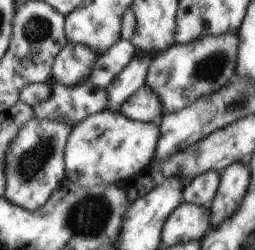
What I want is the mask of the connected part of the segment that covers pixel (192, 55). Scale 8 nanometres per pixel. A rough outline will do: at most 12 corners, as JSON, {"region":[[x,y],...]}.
{"region":[[239,32],[174,44],[145,84],[163,112],[236,75]]}

